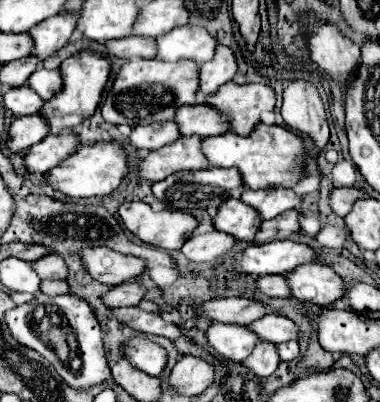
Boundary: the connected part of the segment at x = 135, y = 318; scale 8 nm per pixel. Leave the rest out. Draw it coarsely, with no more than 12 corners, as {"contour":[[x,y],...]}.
{"contour":[[120,307],[114,315],[142,333],[180,339],[178,325],[140,307]]}

